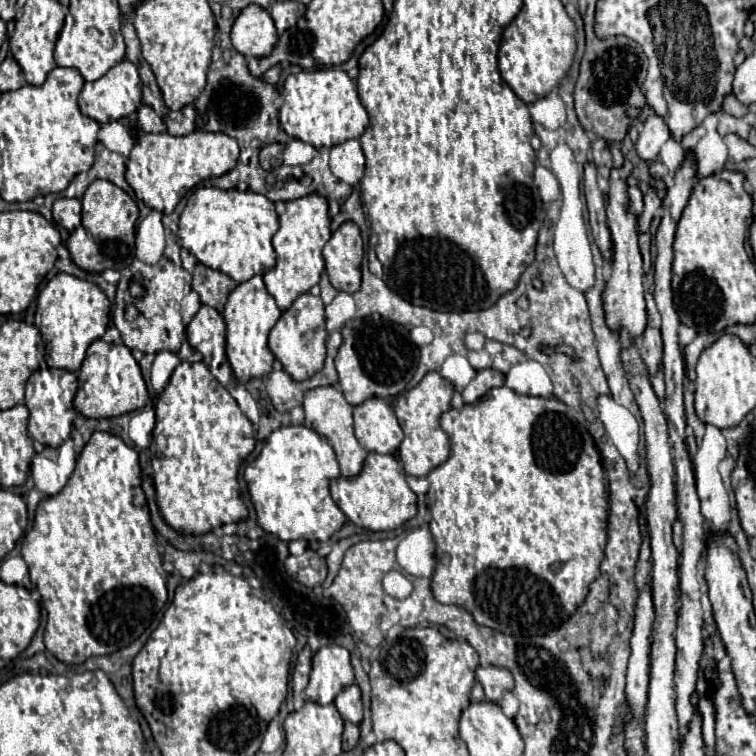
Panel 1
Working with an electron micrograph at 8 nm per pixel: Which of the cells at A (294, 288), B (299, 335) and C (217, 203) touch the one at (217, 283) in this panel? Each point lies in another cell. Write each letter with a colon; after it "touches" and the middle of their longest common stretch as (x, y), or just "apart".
A: apart
B: apart
C: touches (218, 270)

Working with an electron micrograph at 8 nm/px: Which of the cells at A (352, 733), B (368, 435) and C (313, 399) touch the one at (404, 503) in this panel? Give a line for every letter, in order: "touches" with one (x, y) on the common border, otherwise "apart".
A: apart
B: touches (382, 453)
C: touches (359, 473)

